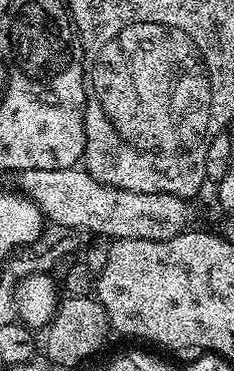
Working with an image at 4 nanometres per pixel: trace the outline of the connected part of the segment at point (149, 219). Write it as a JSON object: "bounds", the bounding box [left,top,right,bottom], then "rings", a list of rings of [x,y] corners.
{"bounds":[17,168,194,240],"rings":[[[60,168],[59,170],[20,170],[17,171],[17,189],[30,198],[39,208],[45,219],[55,222],[58,226],[67,226],[67,231],[87,230],[87,235],[101,236],[111,240],[131,238],[132,240],[168,240],[172,236],[181,234],[191,225],[194,210],[187,199],[175,194],[153,194],[152,192],[132,192],[121,190],[115,186],[105,186],[91,178],[84,168]]]}

